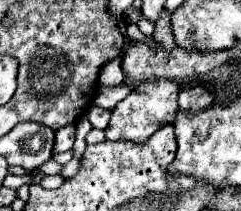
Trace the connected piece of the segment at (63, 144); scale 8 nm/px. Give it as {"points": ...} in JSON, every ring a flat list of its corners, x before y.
{"points":[[67,125,63,129,59,129,55,133,55,145,53,145,53,155,65,151,65,149,71,149,73,147,73,141,75,141,75,125]]}

